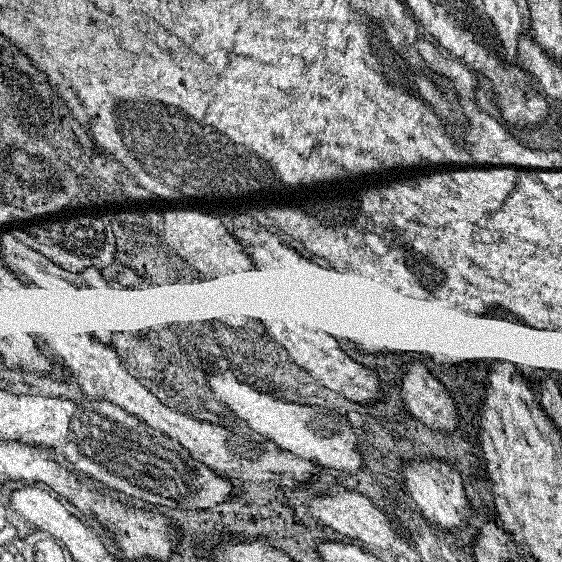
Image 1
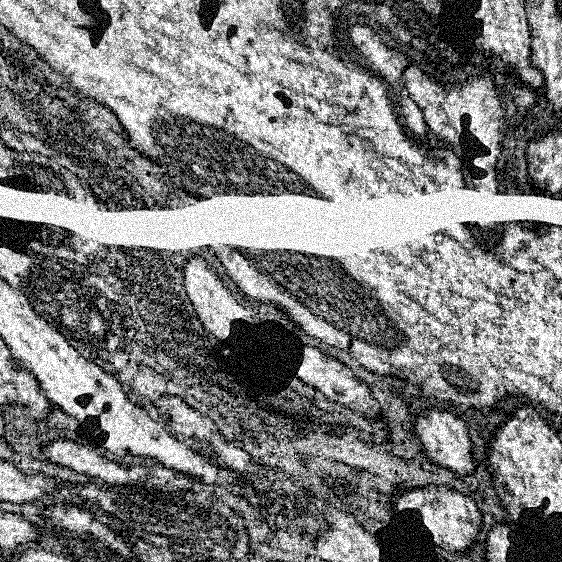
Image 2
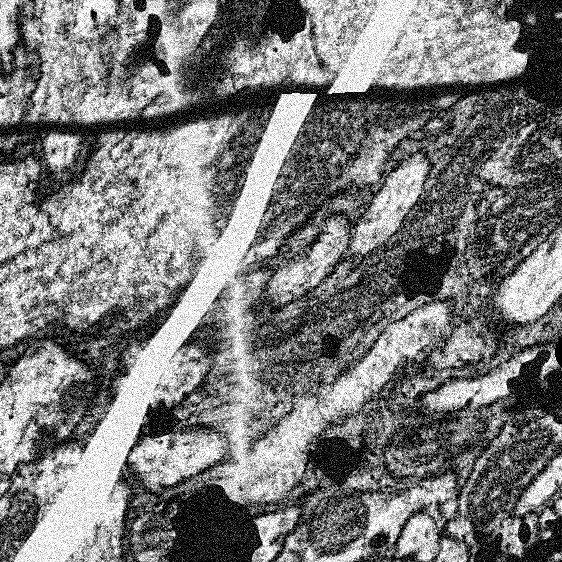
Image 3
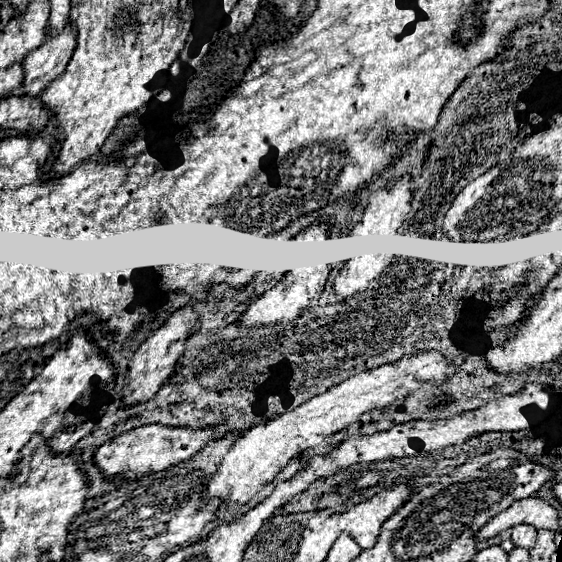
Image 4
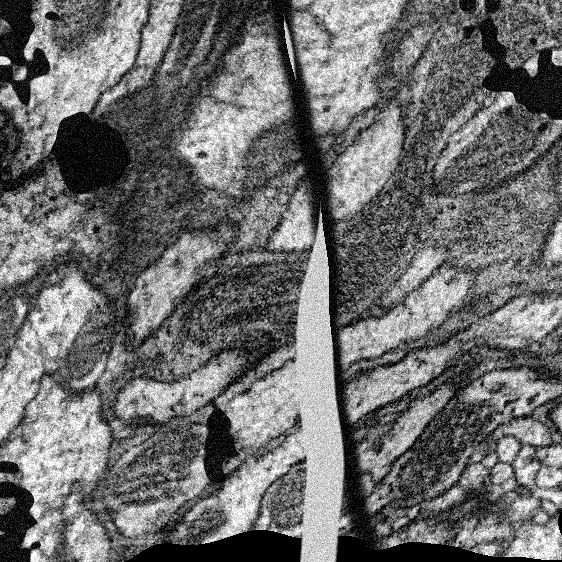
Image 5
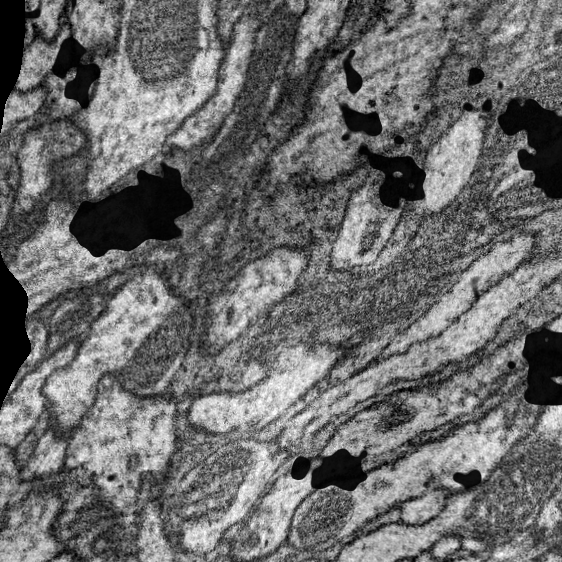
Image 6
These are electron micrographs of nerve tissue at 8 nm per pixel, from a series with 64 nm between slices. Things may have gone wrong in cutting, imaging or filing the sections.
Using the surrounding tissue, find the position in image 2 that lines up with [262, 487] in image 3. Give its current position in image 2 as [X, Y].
[343, 547]

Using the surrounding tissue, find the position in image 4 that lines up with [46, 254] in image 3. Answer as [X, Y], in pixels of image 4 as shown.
[57, 223]

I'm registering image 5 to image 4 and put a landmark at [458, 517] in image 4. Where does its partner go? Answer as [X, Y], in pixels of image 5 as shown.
[454, 446]

